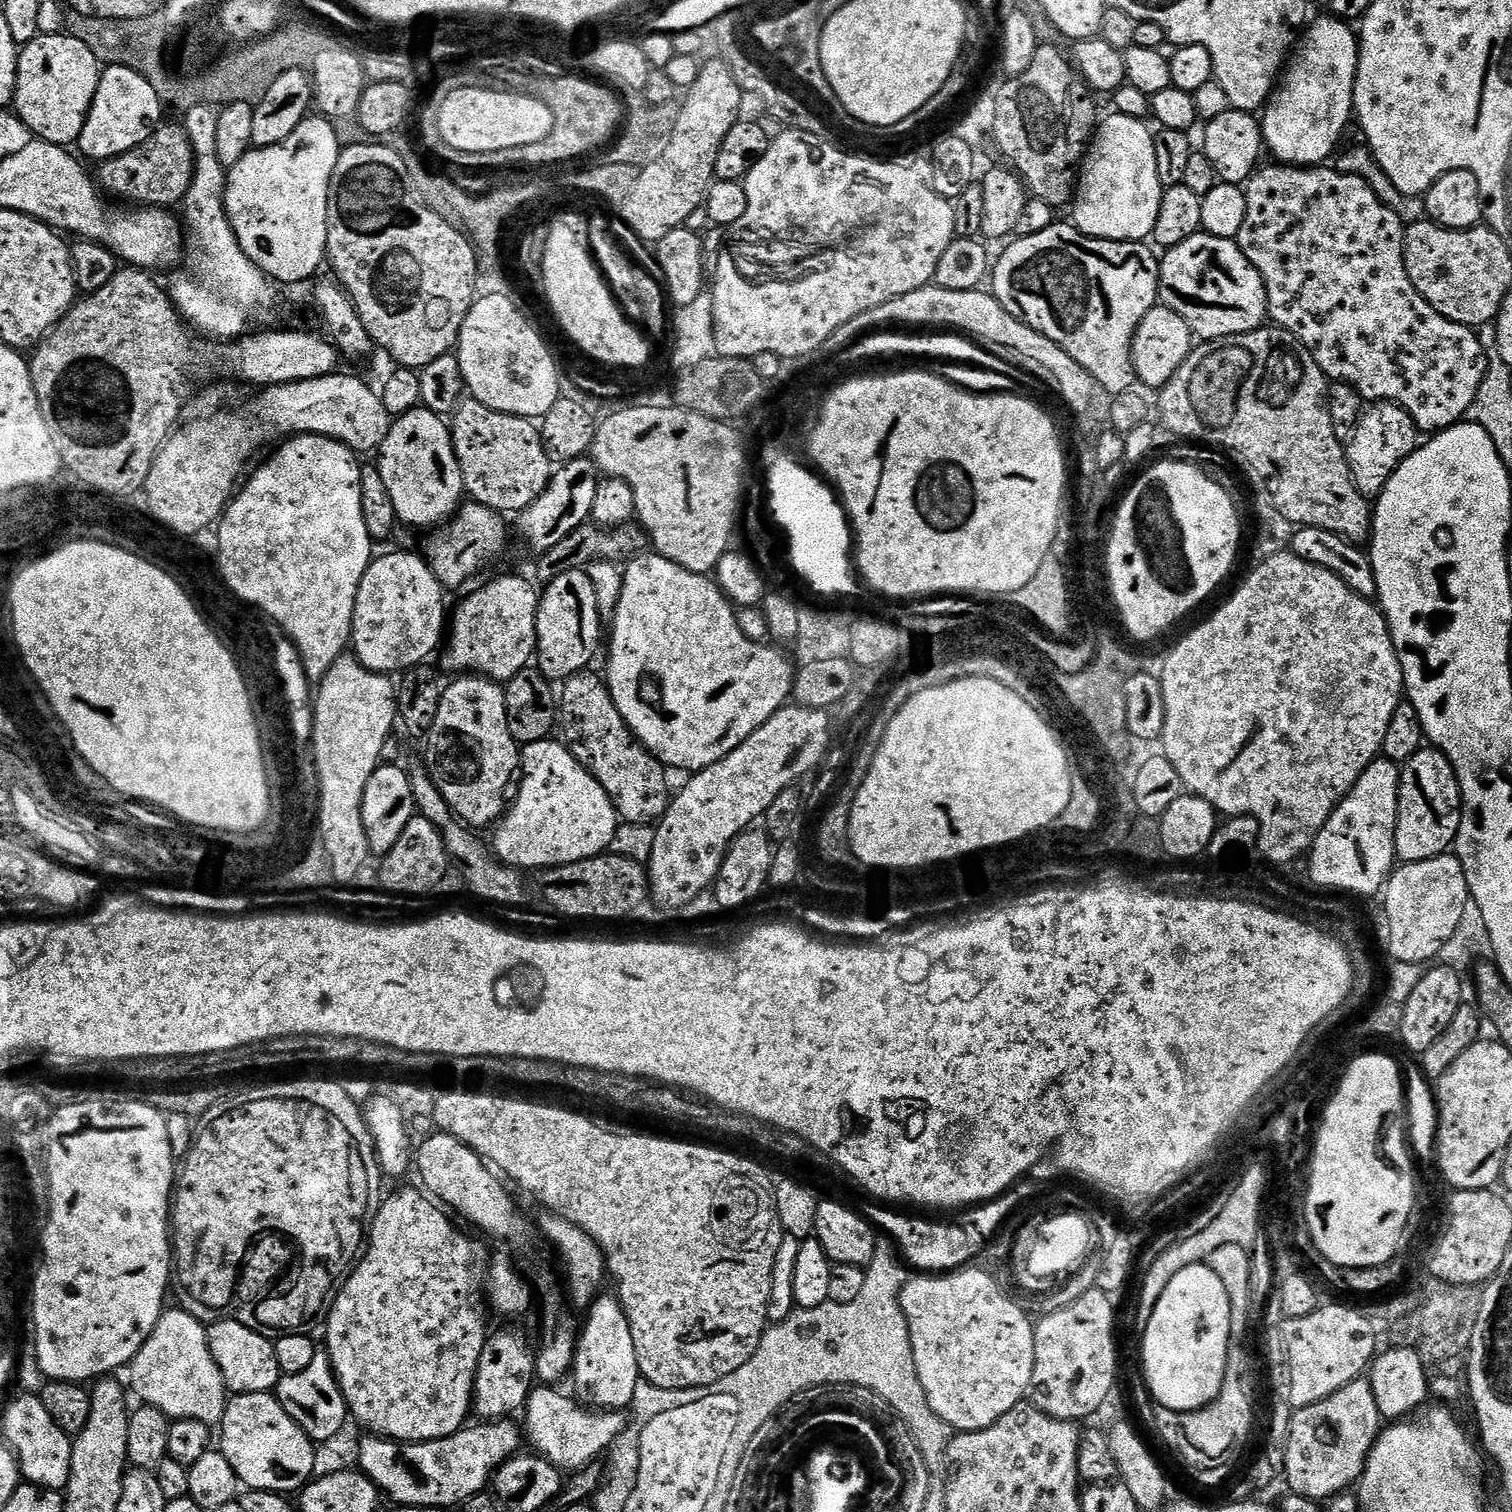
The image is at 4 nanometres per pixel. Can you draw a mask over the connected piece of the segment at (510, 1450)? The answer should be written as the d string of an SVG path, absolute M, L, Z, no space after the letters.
M511 1419L495 1422L477 1423L477 1428L465 1426L460 1431L437 1440L423 1440L417 1444L406 1444L399 1440L387 1440L384 1436L371 1434L361 1435L360 1449L356 1456L360 1459L359 1471L370 1477L385 1497L388 1496L396 1504L405 1504L408 1508L452 1508L463 1505L474 1494L485 1491L500 1465L506 1463L511 1456L521 1451L522 1432L512 1425Z

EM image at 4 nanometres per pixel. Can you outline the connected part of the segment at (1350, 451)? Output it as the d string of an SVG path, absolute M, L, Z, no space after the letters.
M1376 402L1365 407L1354 434L1346 442L1348 465L1354 486L1363 496L1375 498L1386 486L1392 472L1418 447L1418 429L1410 414L1397 404Z

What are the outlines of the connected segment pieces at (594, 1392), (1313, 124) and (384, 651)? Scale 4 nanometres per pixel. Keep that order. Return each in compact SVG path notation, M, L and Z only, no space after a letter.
M597 1295L596 1299L588 1305L586 1309L588 1321L585 1324L583 1321L582 1327L579 1329L576 1353L574 1354L574 1362L570 1373L573 1388L571 1391L574 1393L575 1399L589 1409L624 1410L631 1405L635 1387L638 1386L642 1377L638 1370L638 1358L634 1354L634 1338L630 1335L630 1322L626 1318L624 1308L615 1295L604 1295Z
M1332 16L1313 19L1303 29L1305 44L1301 43L1291 53L1279 77L1278 87L1268 97L1263 109L1264 142L1267 151L1272 151L1281 164L1323 165L1327 161L1324 159L1337 151L1336 143L1348 120L1350 124L1353 119L1352 87L1360 57L1358 36L1353 29L1352 32L1348 29L1351 27L1343 19Z
M412 552L377 555L368 565L356 595L350 641L356 659L371 672L385 674L403 674L414 665L425 663L428 655L441 647L446 632L444 595L444 585L438 582L423 555L415 556Z

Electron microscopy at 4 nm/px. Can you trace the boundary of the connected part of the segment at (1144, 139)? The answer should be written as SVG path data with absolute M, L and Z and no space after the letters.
M1111 114L1099 121L1098 127L1095 129L1094 135L1086 149L1086 155L1082 161L1082 171L1078 176L1078 187L1074 192L1074 199L1071 201L1070 209L1072 208L1071 223L1079 232L1092 236L1095 240L1135 240L1144 242L1153 235L1155 222L1158 220L1160 199L1162 195L1162 185L1158 178L1158 165L1154 162L1154 142L1152 141L1154 132L1153 129L1147 128L1147 123L1144 120L1135 120L1129 116L1119 114Z

